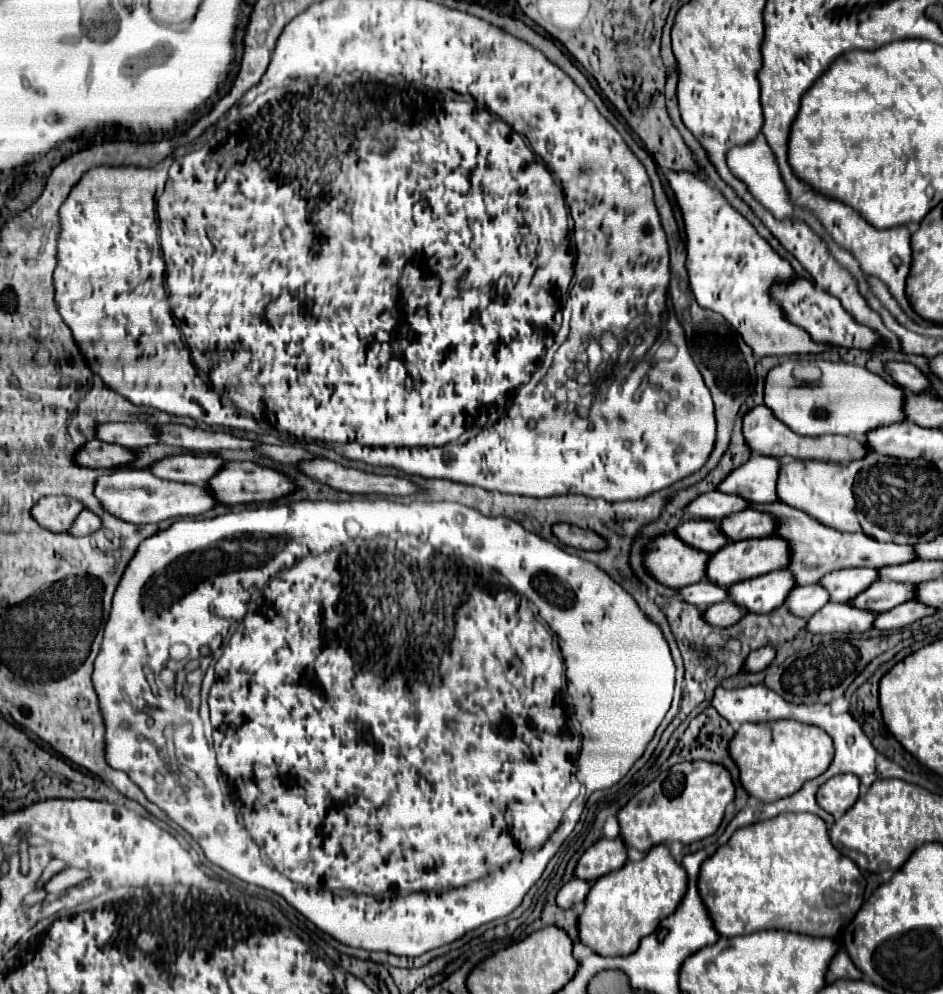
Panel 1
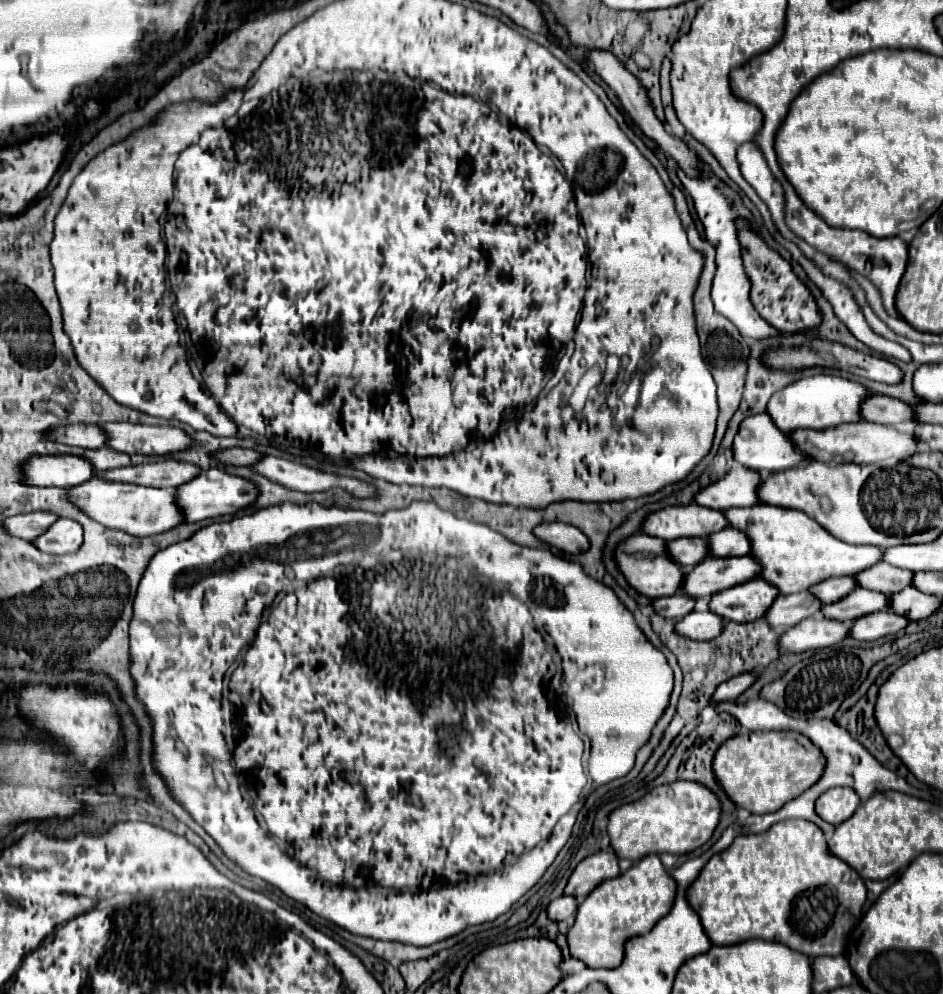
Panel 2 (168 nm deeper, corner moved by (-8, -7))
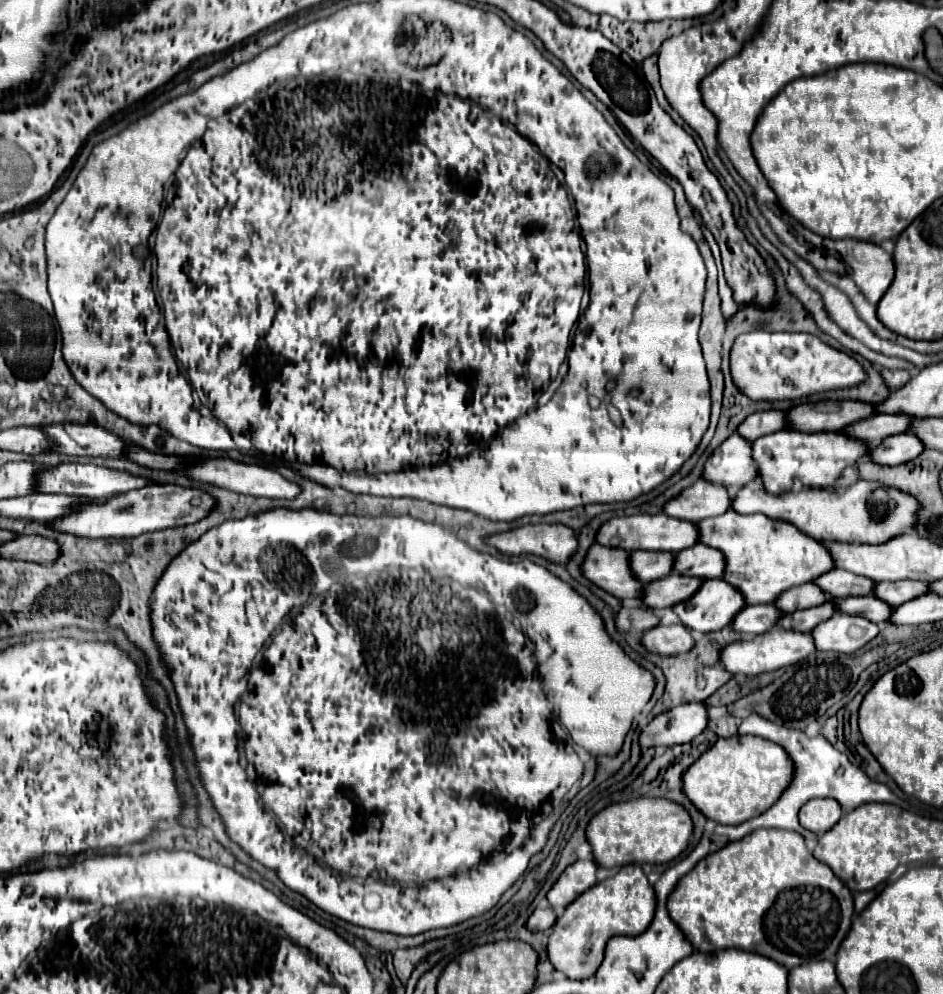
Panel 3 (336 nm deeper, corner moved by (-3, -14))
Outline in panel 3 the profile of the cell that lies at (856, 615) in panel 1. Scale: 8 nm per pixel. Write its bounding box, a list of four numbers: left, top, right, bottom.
[722,627,816,675]

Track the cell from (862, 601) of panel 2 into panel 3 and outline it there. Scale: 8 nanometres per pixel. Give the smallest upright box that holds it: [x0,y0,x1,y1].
[778,601,838,633]

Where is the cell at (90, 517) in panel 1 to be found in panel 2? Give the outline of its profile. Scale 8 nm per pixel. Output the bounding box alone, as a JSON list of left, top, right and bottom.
[31,518,83,556]

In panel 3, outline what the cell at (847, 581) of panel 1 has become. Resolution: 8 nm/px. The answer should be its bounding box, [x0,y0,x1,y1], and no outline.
[776,583,828,611]

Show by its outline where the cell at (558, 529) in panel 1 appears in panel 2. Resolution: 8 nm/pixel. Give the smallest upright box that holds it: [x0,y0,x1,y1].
[533,522,589,554]

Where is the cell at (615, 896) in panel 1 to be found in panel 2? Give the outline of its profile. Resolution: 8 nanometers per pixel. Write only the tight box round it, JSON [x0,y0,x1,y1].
[567,854,677,968]

